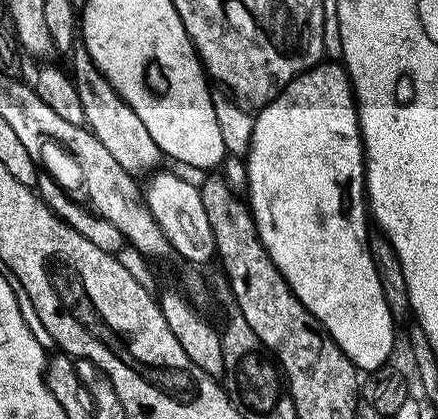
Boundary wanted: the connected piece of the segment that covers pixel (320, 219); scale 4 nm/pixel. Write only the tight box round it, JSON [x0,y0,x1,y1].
[246,61,398,373]

